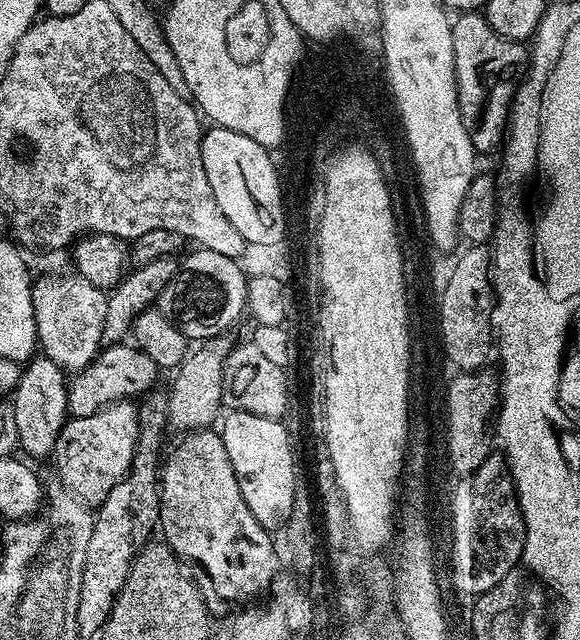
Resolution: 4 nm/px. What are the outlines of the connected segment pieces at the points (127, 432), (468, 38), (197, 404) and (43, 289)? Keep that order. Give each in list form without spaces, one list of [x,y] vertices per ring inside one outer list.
[[[132,400],[107,404],[89,416],[72,416],[60,431],[54,453],[61,485],[81,504],[99,506],[130,470],[139,429],[140,413]]]
[[[464,10],[457,16],[460,17],[452,20],[452,41],[456,63],[458,106],[462,114],[462,122],[477,153],[497,151],[501,143],[496,140],[496,96],[484,96],[484,92],[476,88],[476,80],[472,80],[472,76],[476,76],[476,72],[496,72],[496,68],[508,68],[508,60],[516,60],[524,44],[500,37],[479,11]]]
[[[225,334],[203,341],[197,347],[199,349],[194,353],[191,351],[175,371],[176,378],[172,388],[169,387],[167,402],[168,428],[171,431],[186,434],[190,431],[203,431],[213,425],[211,423],[220,410],[220,404],[224,402],[226,363],[236,347],[230,337]]]
[[[44,276],[33,281],[33,306],[41,353],[66,372],[85,368],[99,355],[106,322],[107,293],[84,276]]]

